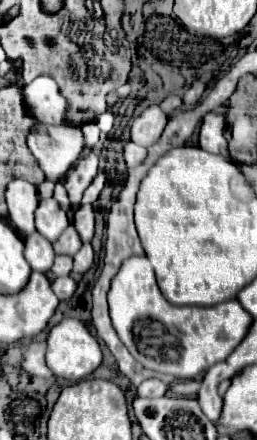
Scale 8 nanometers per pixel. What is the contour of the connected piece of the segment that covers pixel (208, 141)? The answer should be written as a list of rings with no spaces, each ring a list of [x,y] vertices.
[[[206,114],[200,128],[200,148],[226,156],[226,138],[224,138],[224,116],[222,114]]]

